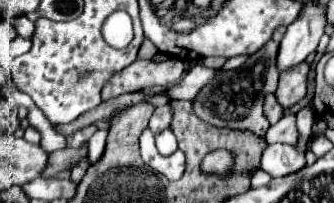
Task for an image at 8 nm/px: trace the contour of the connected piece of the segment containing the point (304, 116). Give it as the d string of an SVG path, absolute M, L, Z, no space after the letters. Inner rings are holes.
M309 101L307 105L303 105L295 117L297 117L297 129L299 129L299 141L295 143L295 149L299 149L301 153L305 153L305 151L307 151L309 137L311 137L311 133L313 133L311 127L313 127L313 121L315 121L313 101Z

